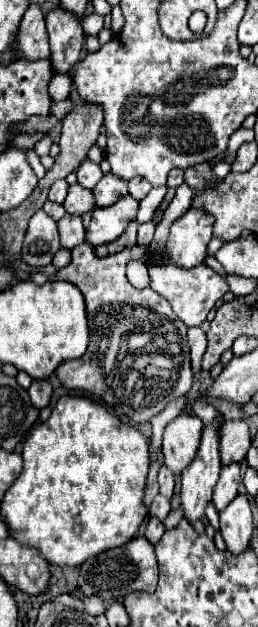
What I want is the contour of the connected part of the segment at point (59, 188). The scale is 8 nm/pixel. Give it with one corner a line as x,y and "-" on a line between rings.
60,179
60,181
56,181
56,183
50,187
48,199
50,199
50,201
56,201
56,203
64,203
66,193
68,193
68,183
66,183
64,179

